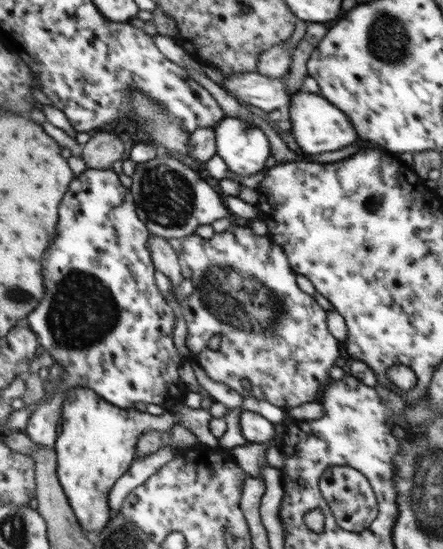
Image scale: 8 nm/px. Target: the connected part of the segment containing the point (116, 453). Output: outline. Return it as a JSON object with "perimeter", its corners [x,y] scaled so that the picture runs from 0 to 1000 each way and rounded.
{"perimeter":[[[183,703],[160,709],[140,740],[140,787],[122,818],[131,820],[131,865],[158,905],[160,922],[185,954],[185,965],[228,969],[246,951],[251,925],[242,914],[253,885],[305,836],[305,812],[327,783],[377,787],[406,767],[391,752],[345,758],[309,745],[260,743],[219,712]]]}

